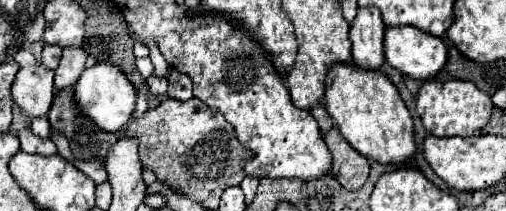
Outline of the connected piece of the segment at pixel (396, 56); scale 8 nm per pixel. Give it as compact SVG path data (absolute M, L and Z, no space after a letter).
M411 25L387 27L385 35L387 63L413 79L435 77L447 61L447 47L439 37L427 35Z

